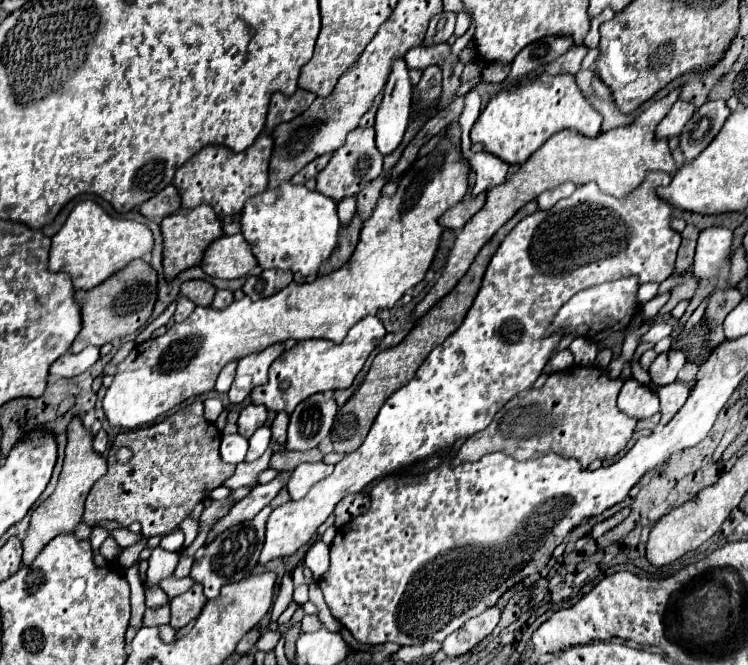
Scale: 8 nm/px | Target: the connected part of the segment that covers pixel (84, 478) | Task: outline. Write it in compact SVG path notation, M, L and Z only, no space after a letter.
M74 419L68 425L68 445L66 445L66 457L64 457L64 465L62 465L62 473L58 479L58 485L54 489L54 493L42 501L34 511L32 511L32 521L28 527L28 535L22 541L24 543L24 565L30 565L38 553L60 533L64 531L74 531L74 527L80 523L82 513L84 513L84 501L86 495L90 493L92 485L106 475L106 459L102 455L96 455L96 451L92 449L92 433L84 429L82 419Z

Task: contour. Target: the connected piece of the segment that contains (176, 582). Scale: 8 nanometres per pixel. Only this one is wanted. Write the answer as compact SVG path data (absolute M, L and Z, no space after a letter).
M170 575L170 577L166 577L166 579L162 579L162 581L160 581L160 587L162 587L162 589L164 589L164 593L168 595L168 599L174 599L176 595L184 593L190 585L192 585L190 577L176 579L176 577L172 577L172 575Z

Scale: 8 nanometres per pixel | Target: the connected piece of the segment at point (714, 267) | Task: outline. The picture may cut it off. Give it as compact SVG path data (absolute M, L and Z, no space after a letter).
M708 227L700 231L696 257L692 265L692 273L696 277L714 277L718 275L718 289L726 289L728 273L730 273L730 247L732 247L732 231L726 227Z

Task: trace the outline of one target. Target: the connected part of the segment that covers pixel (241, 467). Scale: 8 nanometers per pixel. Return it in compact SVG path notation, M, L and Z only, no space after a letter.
M268 449L260 459L252 462L242 462L236 465L235 474L224 482L224 485L232 490L241 487L256 487L256 475L264 469L268 469L272 449Z

